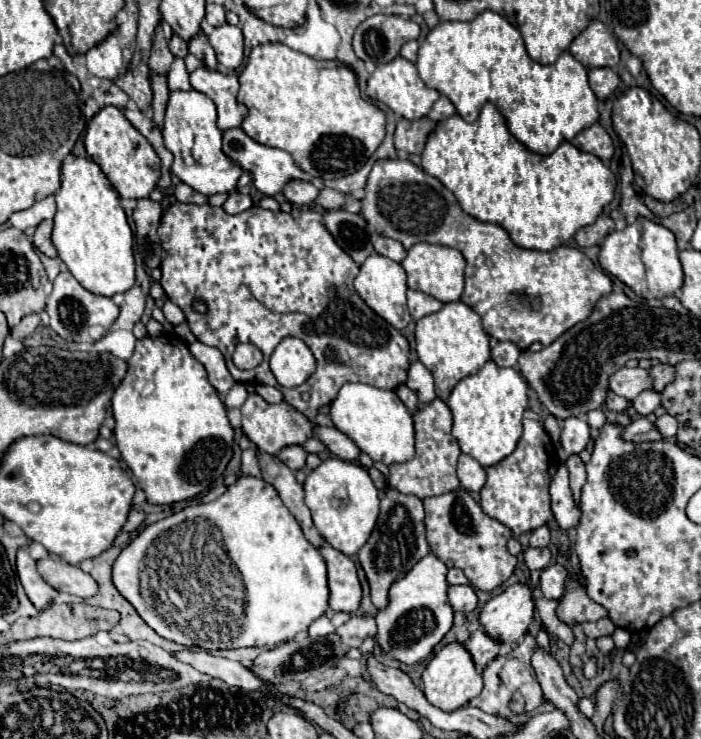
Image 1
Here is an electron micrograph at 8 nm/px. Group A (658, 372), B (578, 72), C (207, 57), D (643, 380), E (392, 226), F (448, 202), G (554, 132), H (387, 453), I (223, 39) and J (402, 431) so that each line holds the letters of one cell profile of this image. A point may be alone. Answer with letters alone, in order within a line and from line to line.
A
B G
C
D
E F
H J
I

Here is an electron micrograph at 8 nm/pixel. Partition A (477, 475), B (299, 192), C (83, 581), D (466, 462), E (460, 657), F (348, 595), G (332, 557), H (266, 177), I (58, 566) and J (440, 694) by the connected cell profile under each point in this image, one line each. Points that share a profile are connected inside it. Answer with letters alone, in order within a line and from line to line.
A D
B
C I
E J
F G
H

